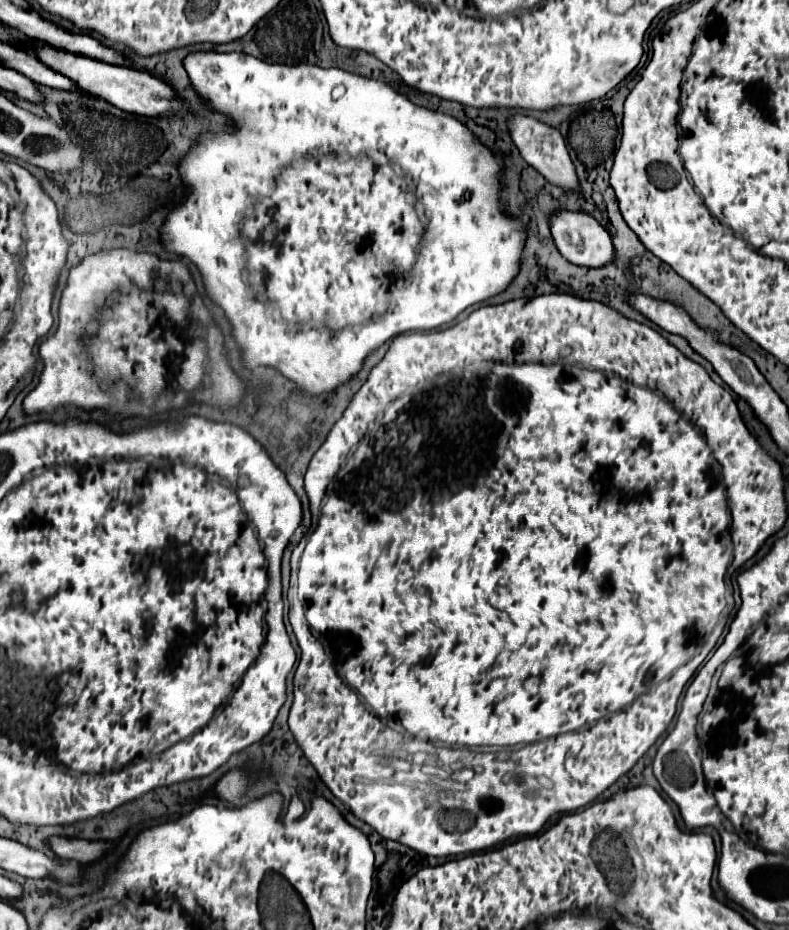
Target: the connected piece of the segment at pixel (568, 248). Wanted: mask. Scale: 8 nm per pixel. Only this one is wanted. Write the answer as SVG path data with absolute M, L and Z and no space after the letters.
M559 210L551 214L549 218L553 240L559 248L559 252L577 266L589 266L589 268L601 268L615 262L615 246L611 242L611 236L603 224L599 224L591 214L585 212L571 212L571 210Z

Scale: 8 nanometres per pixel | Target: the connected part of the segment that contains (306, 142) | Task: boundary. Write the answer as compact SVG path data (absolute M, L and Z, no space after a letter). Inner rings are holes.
M191 52L191 54L185 56L183 66L185 66L185 70L187 70L187 74L189 74L189 78L191 78L191 84L195 86L195 90L197 90L205 100L209 100L211 106L213 106L215 110L227 112L227 114L237 122L237 130L235 130L235 132L223 132L223 134L217 134L217 136L215 136L215 134L205 134L205 136L201 136L201 138L199 138L199 146L197 146L197 148L191 148L189 154L183 158L183 162L181 162L183 180L185 180L185 184L191 186L193 190L191 190L191 194L185 198L185 202L183 202L181 206L177 206L177 208L171 212L171 216L167 216L167 224L163 224L163 230L161 230L161 234L163 234L163 244L165 244L167 250L177 252L177 254L181 254L181 256L187 256L191 262L195 262L195 264L199 266L199 270L201 270L201 274L203 274L203 282L205 282L207 294L225 310L227 318L229 318L231 324L233 324L233 334L235 334L235 338L237 338L237 342L239 342L239 346L241 346L241 350L243 350L243 364L245 364L247 368L277 366L277 370L283 372L289 380L297 382L299 388L309 390L309 392L315 392L315 394L327 392L327 390L337 388L339 384L347 382L349 378L353 378L353 376L361 370L361 362L365 360L365 356L367 356L371 350L379 348L379 346L381 346L383 342L387 342L389 338L393 338L393 336L397 336L397 334L403 334L403 332L411 332L411 330L433 330L433 328L437 328L437 326L441 326L441 324L447 324L447 322L455 320L465 308L469 308L469 306L473 306L473 304L477 304L477 302L489 298L489 296L499 294L503 288L507 288L507 282L511 282L511 280L515 278L515 268L519 268L519 254L521 254L521 250L523 250L525 234L523 234L521 222L515 220L515 218L511 218L511 216L505 216L505 214L499 210L499 204L497 204L497 200L499 200L499 176L497 176L497 174L499 174L499 170L501 170L501 160L499 160L497 156L493 156L491 150L487 150L485 146L481 146L481 144L475 140L475 136L473 136L459 120L455 120L455 118L451 118L451 116L445 116L445 114L439 114L439 112L433 112L433 110L427 110L427 108L423 108L423 106L411 104L405 96L397 94L391 86L387 86L387 84L383 84L383 82L379 82L379 80L369 80L369 78L363 78L363 76L357 76L357 74L349 74L349 72L339 70L339 68L319 68L319 66L311 66L311 64L297 64L297 66L267 64L267 62L257 60L257 58L253 58L253 56L235 54L235 52L231 52L231 54L219 54L219 52ZM259 278L265 278L265 288L263 288L263 284L255 284L255 290L259 290L259 294L265 292L265 296L257 296L255 290L251 288L251 286L253 286L251 280L259 280Z

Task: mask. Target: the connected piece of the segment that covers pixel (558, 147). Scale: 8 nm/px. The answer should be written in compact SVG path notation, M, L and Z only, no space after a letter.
M515 114L507 120L507 128L511 134L511 140L515 142L515 146L519 148L521 156L525 158L527 164L531 164L535 170L539 170L551 184L567 188L567 190L577 190L577 174L575 174L575 166L571 162L565 138L561 136L561 132L553 126L547 126L543 122L539 122L533 116L523 116L523 114Z

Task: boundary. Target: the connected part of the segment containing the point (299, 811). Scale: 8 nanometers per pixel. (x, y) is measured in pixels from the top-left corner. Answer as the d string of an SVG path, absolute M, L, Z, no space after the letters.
M293 796L293 798L291 798L291 804L289 804L287 818L297 820L297 818L301 818L301 816L303 816L303 812L305 812L305 804L303 804L303 800L301 800L299 796Z

